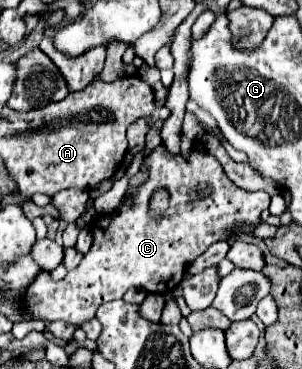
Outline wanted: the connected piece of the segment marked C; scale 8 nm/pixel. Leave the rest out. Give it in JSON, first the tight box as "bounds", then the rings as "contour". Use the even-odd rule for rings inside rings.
{"bounds":[24,145,270,325],"contour":[[[158,145],[154,151],[150,151],[144,159],[144,165],[148,169],[148,179],[130,189],[132,203],[128,203],[128,195],[122,197],[122,203],[106,217],[100,217],[92,221],[90,231],[94,237],[94,243],[90,251],[84,255],[80,265],[74,271],[68,271],[68,275],[60,281],[52,281],[48,271],[40,271],[36,281],[28,287],[24,295],[24,307],[32,311],[34,319],[44,319],[44,321],[66,321],[72,325],[82,325],[90,319],[94,319],[96,309],[102,303],[122,299],[122,295],[130,287],[142,287],[148,293],[164,293],[172,291],[180,281],[186,271],[186,265],[190,265],[200,253],[208,249],[208,245],[216,241],[228,241],[238,227],[244,223],[248,227],[258,225],[260,213],[268,209],[270,205],[270,195],[262,191],[244,191],[236,187],[226,175],[224,169],[220,167],[218,159],[212,157],[206,149],[192,147],[188,157],[182,157],[182,153],[174,155],[170,153],[164,145]],[[166,187],[172,193],[172,203],[168,211],[162,217],[150,217],[148,215],[148,199],[154,189]]]}

